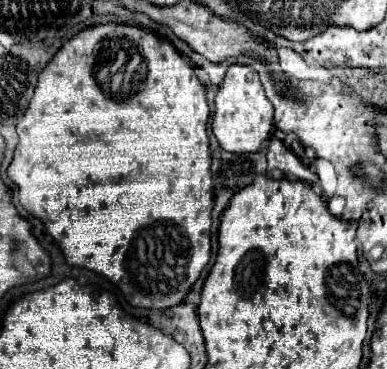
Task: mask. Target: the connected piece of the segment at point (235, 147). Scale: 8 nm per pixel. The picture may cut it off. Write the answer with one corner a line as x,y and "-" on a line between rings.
233,64
227,70
223,84
215,96
215,118
213,134
219,140
221,148
235,154
257,152
263,142
271,136
273,128
273,104
267,100
257,72
251,66

